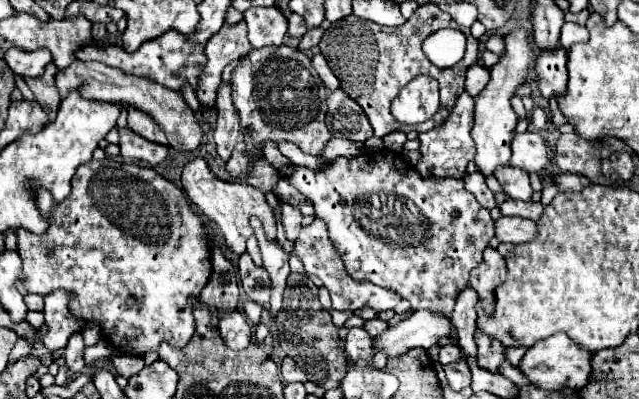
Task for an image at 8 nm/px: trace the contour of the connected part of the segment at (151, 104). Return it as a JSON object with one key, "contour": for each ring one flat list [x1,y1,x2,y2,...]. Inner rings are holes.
{"contour":[[73,62,73,66,59,70,57,78,55,78,55,86,61,94,61,98,65,98,73,88,79,88,87,82,87,92,97,98,97,100,105,100,105,102,123,102,127,106,135,106,147,114,151,114,157,124,163,128,163,132,167,134,167,140,171,144,171,148,183,152,183,150,197,150,203,142,203,134,201,128,193,116,193,110,185,104,185,100,181,98,179,92,173,92,157,82,151,82,147,78,139,78,133,74,125,74,117,68,111,68,103,62]]}

